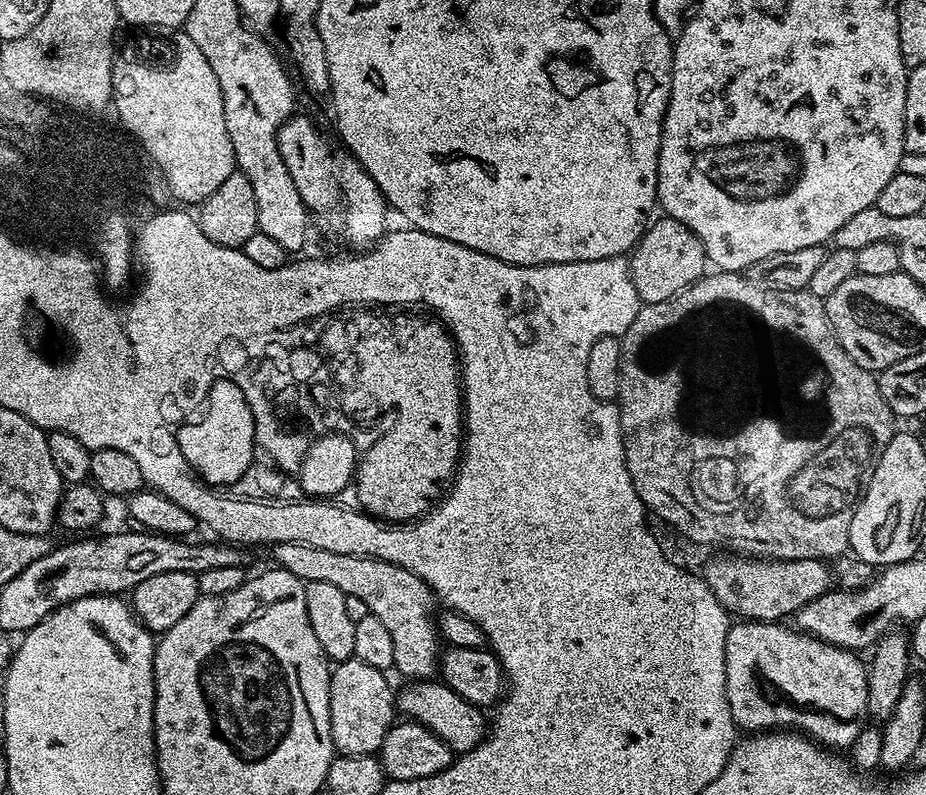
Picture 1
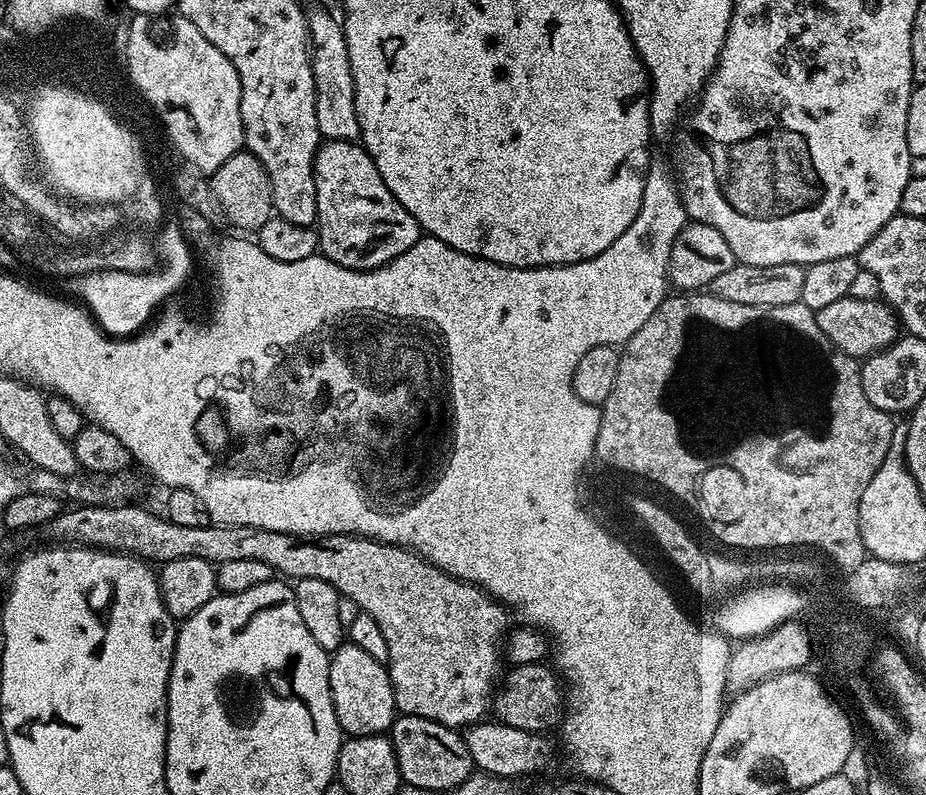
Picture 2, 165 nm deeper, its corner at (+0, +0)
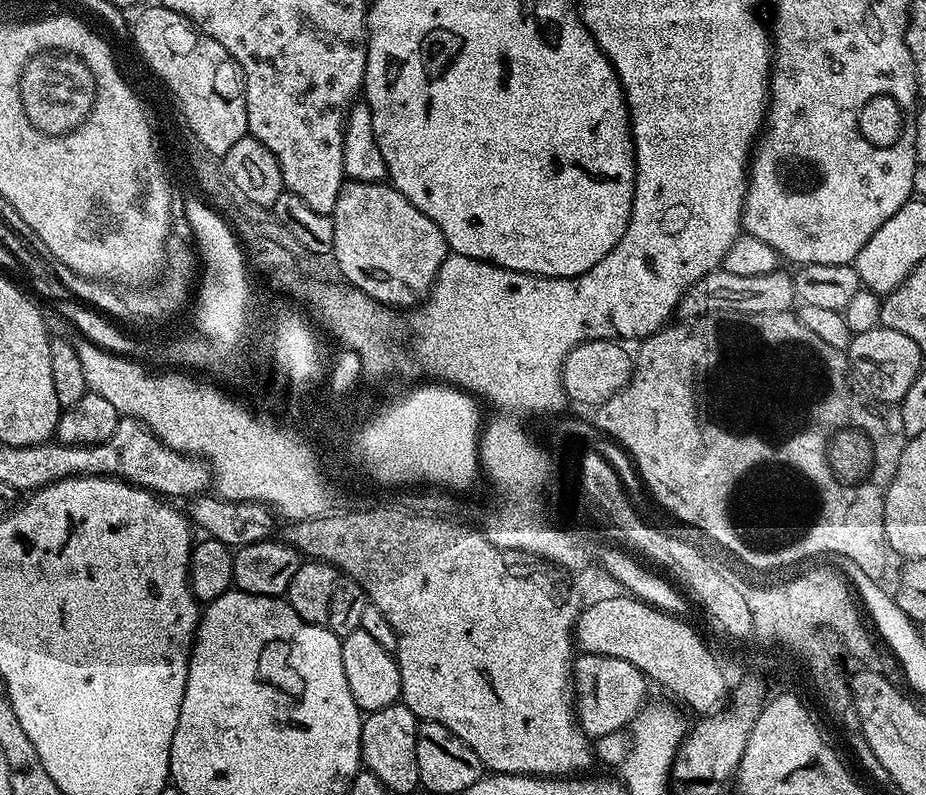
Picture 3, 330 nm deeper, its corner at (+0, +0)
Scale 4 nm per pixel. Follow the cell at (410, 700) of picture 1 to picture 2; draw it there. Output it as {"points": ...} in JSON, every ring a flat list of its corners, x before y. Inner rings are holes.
{"points":[[492,718,471,725,463,737,473,765,481,773,501,778,532,776,535,772,544,772,555,762,556,748,558,752,557,741,555,744,551,735,517,730,515,726,506,726]]}

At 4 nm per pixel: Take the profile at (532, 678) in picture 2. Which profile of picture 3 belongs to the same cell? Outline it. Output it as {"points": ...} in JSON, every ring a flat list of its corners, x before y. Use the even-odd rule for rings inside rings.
{"points":[[577,655,572,666,572,683,576,722,589,738,627,729,649,699,648,677,622,658]]}

